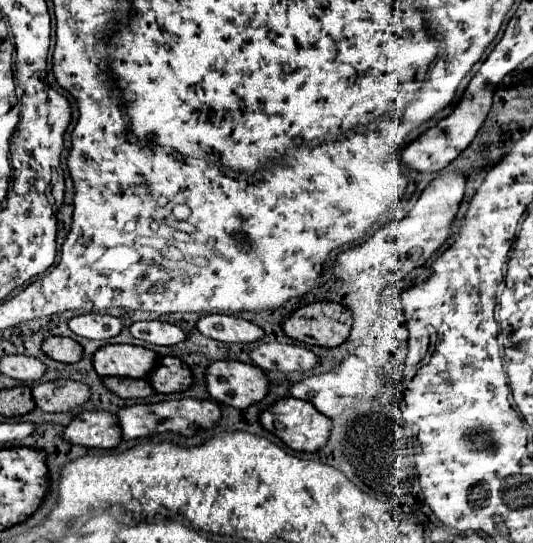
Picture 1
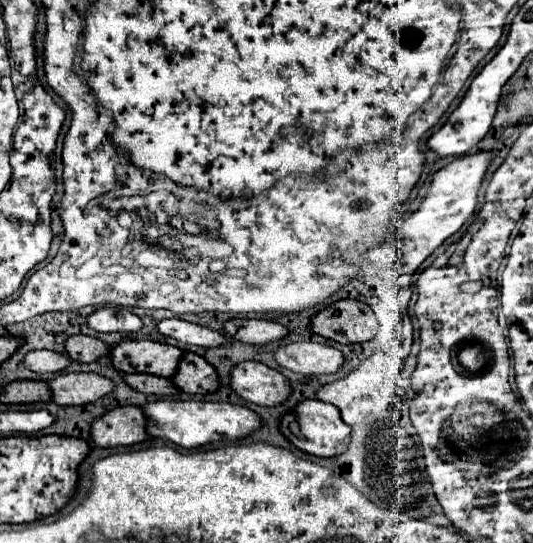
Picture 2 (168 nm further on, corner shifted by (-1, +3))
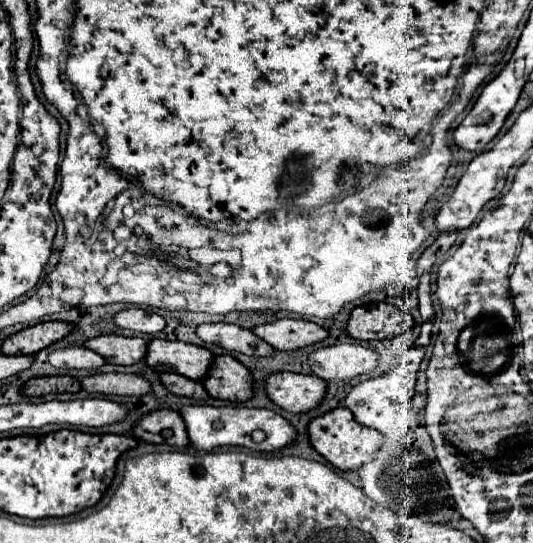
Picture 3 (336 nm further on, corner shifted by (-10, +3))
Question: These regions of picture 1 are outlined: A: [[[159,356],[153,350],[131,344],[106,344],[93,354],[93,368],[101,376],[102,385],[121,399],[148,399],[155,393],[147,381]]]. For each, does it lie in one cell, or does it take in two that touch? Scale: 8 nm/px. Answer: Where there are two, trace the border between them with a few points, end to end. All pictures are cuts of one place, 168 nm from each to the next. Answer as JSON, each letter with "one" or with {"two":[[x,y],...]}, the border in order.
{"A":{"two":[[101,377],[144,377],[146,379]]}}

